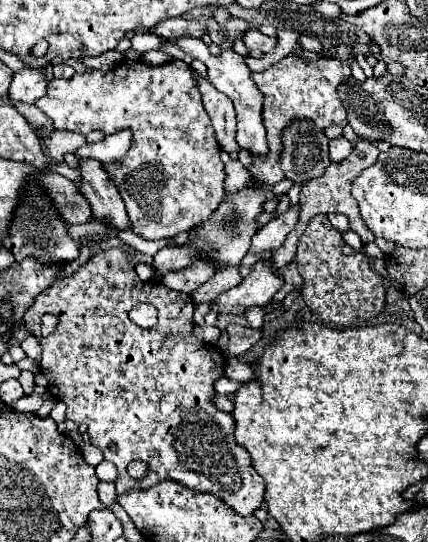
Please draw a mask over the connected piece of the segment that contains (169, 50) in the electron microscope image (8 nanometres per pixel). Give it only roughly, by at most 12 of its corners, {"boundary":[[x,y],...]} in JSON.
{"boundary":[[165,43],[163,53],[191,65],[193,57],[183,53],[175,43]]}

